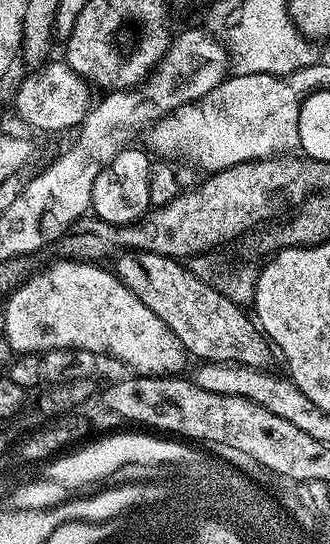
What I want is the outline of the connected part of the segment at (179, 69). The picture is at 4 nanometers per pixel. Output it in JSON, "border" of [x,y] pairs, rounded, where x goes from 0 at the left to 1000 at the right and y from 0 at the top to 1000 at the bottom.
{"border":[[[621,50],[564,51],[530,64],[503,88],[500,99],[479,108],[452,142],[448,175],[455,188],[473,188],[473,206],[518,206],[570,184],[600,184],[612,171],[685,145],[691,138],[691,105],[685,90],[648,72]]]}

